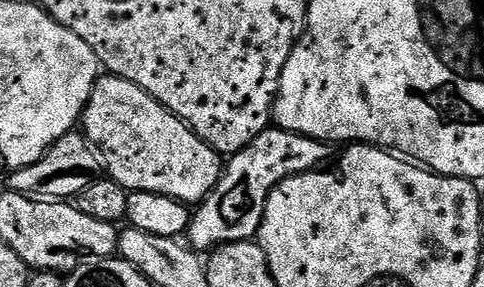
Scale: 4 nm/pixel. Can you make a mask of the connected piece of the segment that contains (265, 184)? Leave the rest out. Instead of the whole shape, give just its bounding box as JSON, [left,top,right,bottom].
[187,128,329,252]

